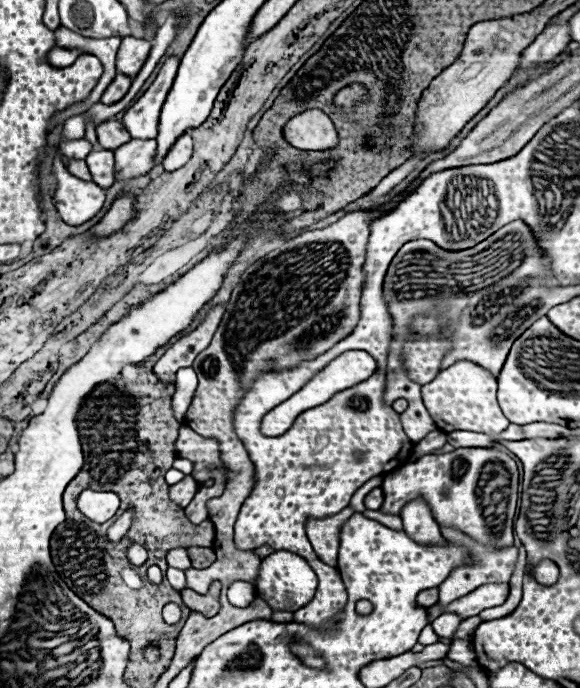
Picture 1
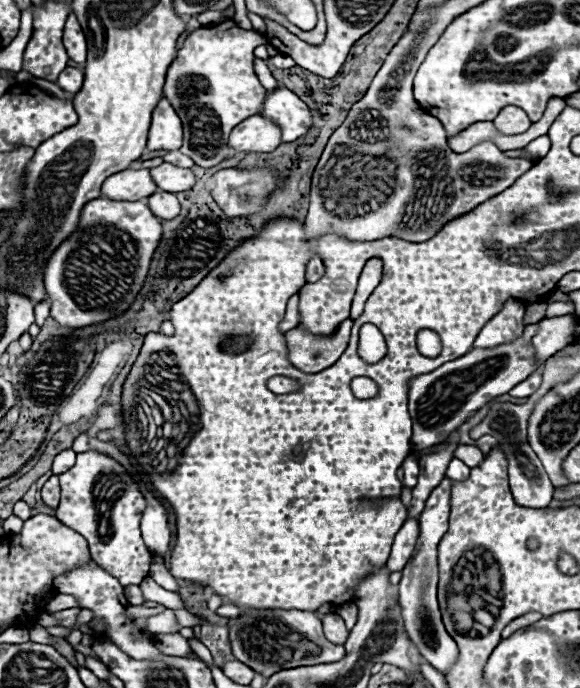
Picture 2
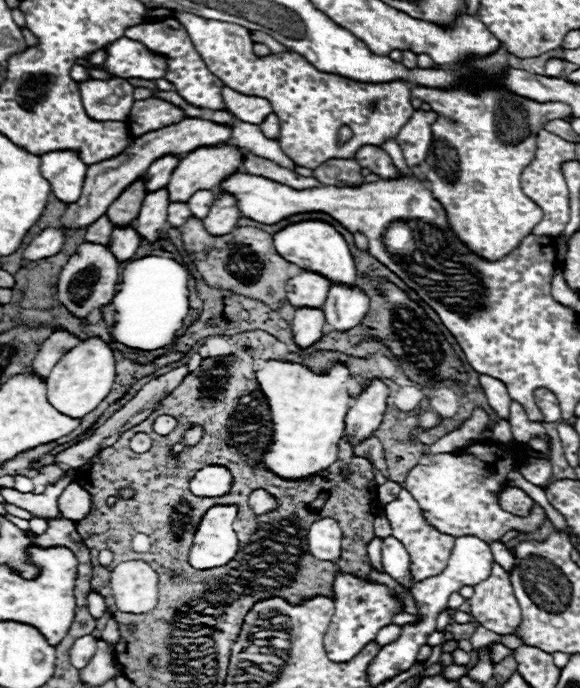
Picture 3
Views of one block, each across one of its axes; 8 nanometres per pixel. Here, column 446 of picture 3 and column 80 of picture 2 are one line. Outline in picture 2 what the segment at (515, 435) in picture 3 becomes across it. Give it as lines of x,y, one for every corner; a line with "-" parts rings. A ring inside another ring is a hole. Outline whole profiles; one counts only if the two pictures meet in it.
88,450
78,454
76,464
58,478
62,498
56,518
88,540
92,558
116,576
122,586
140,584
150,572
154,554
146,548
140,534
140,518
146,510
146,500
144,494
140,494
140,486
134,486
128,470
118,460
98,450

